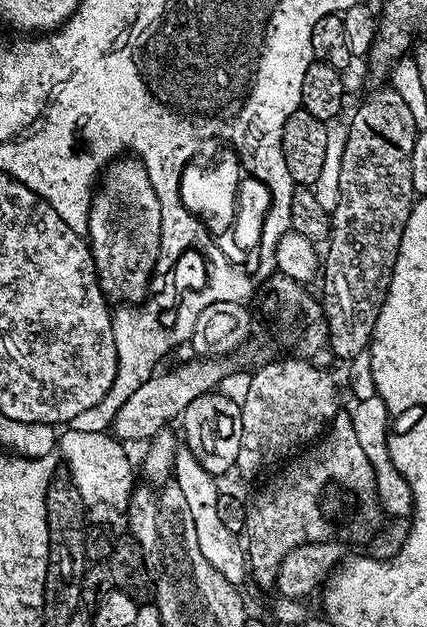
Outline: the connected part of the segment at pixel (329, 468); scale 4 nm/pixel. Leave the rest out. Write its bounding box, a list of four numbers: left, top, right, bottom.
[245,414,375,589]

